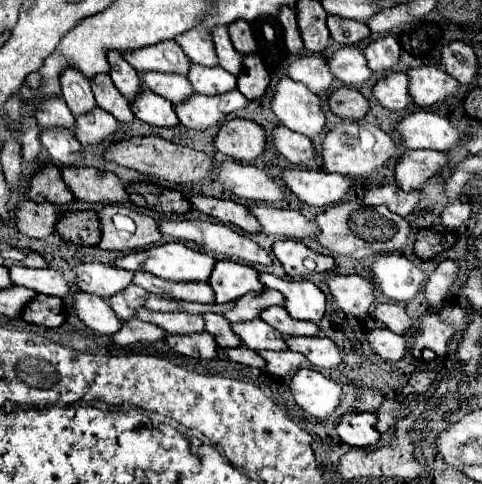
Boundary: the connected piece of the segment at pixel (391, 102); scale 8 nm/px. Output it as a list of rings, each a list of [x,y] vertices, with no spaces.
[[[402,72],[386,74],[372,86],[372,92],[376,100],[388,110],[406,110],[414,104],[408,94],[408,76]]]

